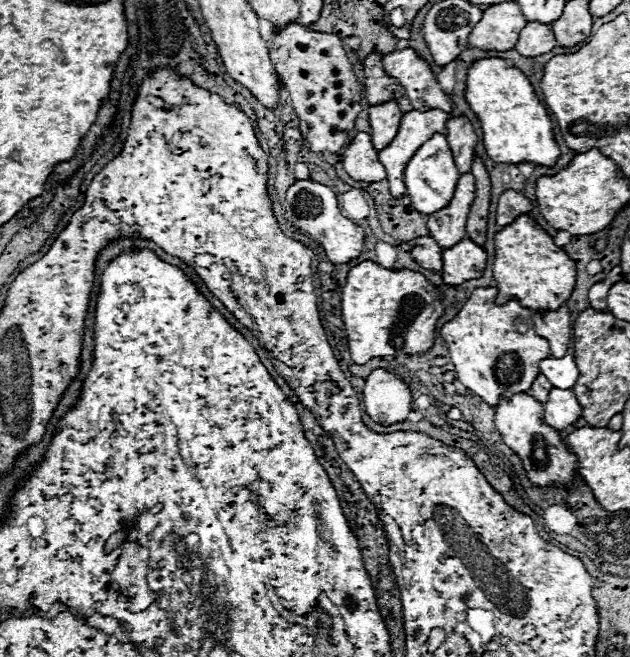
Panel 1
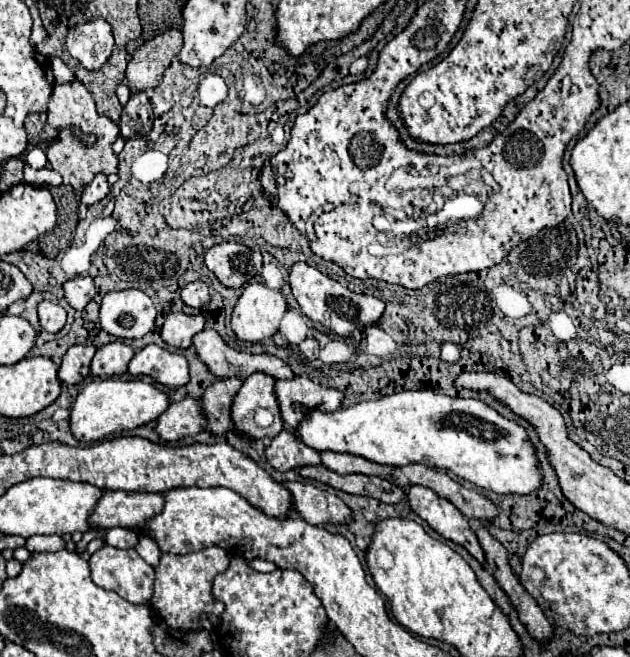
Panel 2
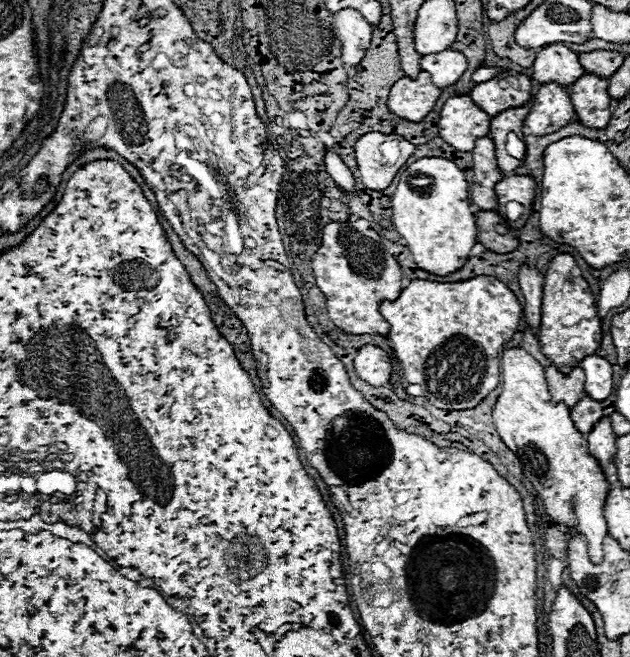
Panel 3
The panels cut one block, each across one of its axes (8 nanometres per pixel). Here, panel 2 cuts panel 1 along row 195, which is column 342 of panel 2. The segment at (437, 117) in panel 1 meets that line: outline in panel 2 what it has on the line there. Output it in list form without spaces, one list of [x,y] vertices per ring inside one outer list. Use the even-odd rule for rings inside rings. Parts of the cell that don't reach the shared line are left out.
[[[294,376],[292,380],[276,380],[275,392],[284,423],[293,429],[302,421],[306,408],[334,412],[344,402],[344,392],[336,388],[324,388],[306,376]],[[292,403],[302,404],[304,409],[294,410]]]

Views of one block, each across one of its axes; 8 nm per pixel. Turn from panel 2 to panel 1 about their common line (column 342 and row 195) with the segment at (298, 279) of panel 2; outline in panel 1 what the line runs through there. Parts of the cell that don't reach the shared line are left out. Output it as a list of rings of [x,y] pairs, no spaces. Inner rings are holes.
[[[296,180],[286,192],[286,218],[290,224],[308,232],[316,242],[320,242],[320,246],[326,250],[328,260],[334,264],[346,264],[362,254],[364,230],[342,214],[338,196],[328,186],[308,180]]]

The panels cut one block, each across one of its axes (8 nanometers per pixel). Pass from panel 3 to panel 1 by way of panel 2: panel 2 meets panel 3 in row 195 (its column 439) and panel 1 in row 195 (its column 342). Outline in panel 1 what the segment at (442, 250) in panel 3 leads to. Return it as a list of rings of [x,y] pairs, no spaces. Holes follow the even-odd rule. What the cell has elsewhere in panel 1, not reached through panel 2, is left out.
[[[434,134],[428,142],[424,142],[418,148],[418,152],[410,158],[410,162],[406,164],[406,170],[404,170],[404,184],[406,184],[406,192],[410,196],[412,208],[426,216],[446,208],[454,196],[458,178],[460,178],[460,172],[456,168],[456,162],[454,162],[452,150],[446,142],[446,136]]]

